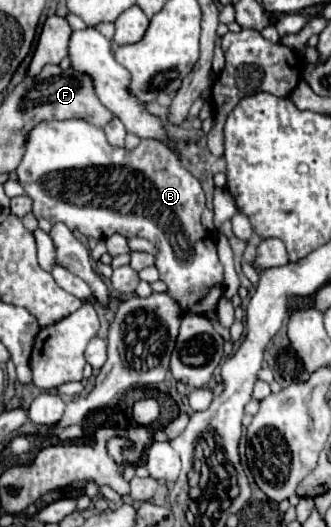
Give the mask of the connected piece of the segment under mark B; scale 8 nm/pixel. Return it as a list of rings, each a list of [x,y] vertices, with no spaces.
[[[80,119],[70,121],[44,121],[30,129],[26,137],[26,153],[16,169],[18,183],[32,199],[32,213],[36,219],[48,219],[50,223],[66,223],[72,231],[78,229],[86,237],[106,239],[114,233],[124,237],[144,237],[158,249],[156,267],[160,281],[166,283],[166,293],[180,305],[188,315],[202,315],[216,319],[218,301],[224,293],[224,267],[218,259],[216,241],[204,231],[200,213],[204,211],[204,191],[200,181],[188,173],[176,155],[156,139],[142,139],[136,149],[114,149],[106,143],[102,129],[82,123]]]

